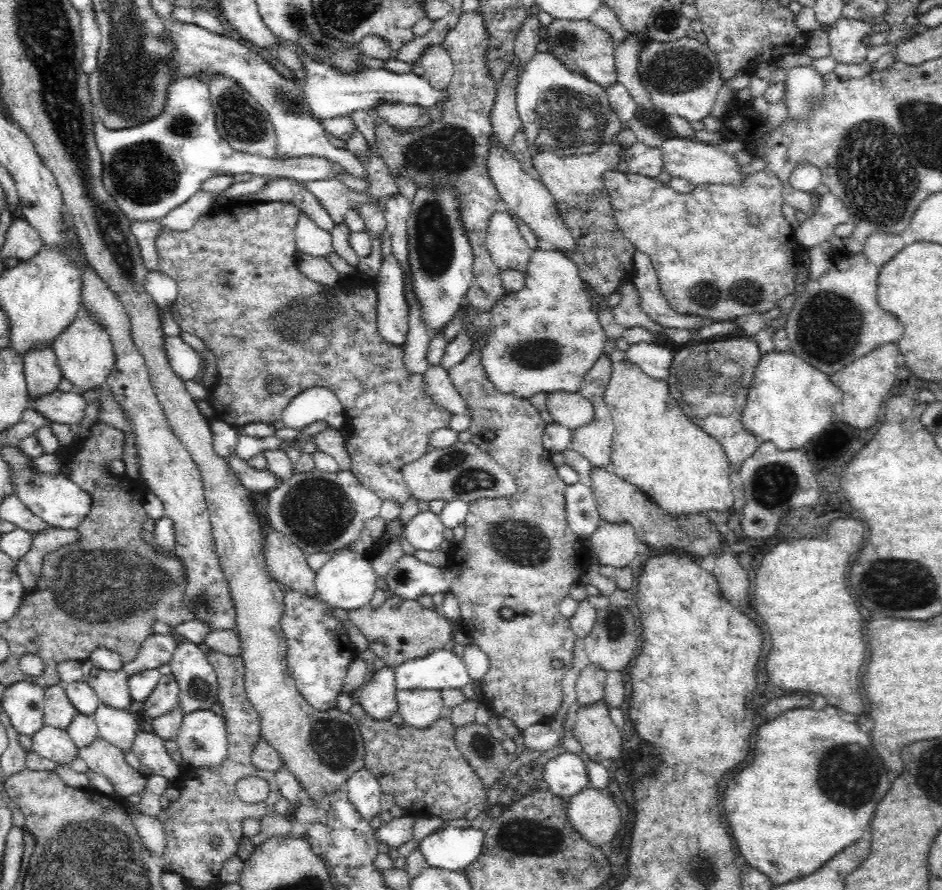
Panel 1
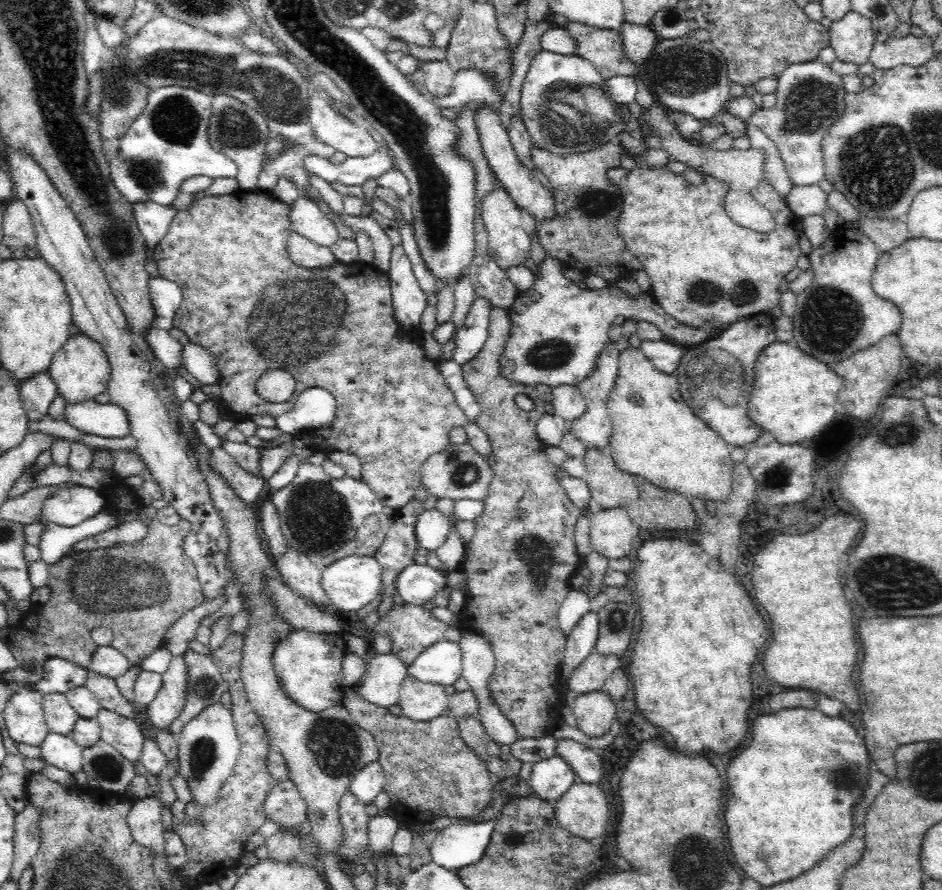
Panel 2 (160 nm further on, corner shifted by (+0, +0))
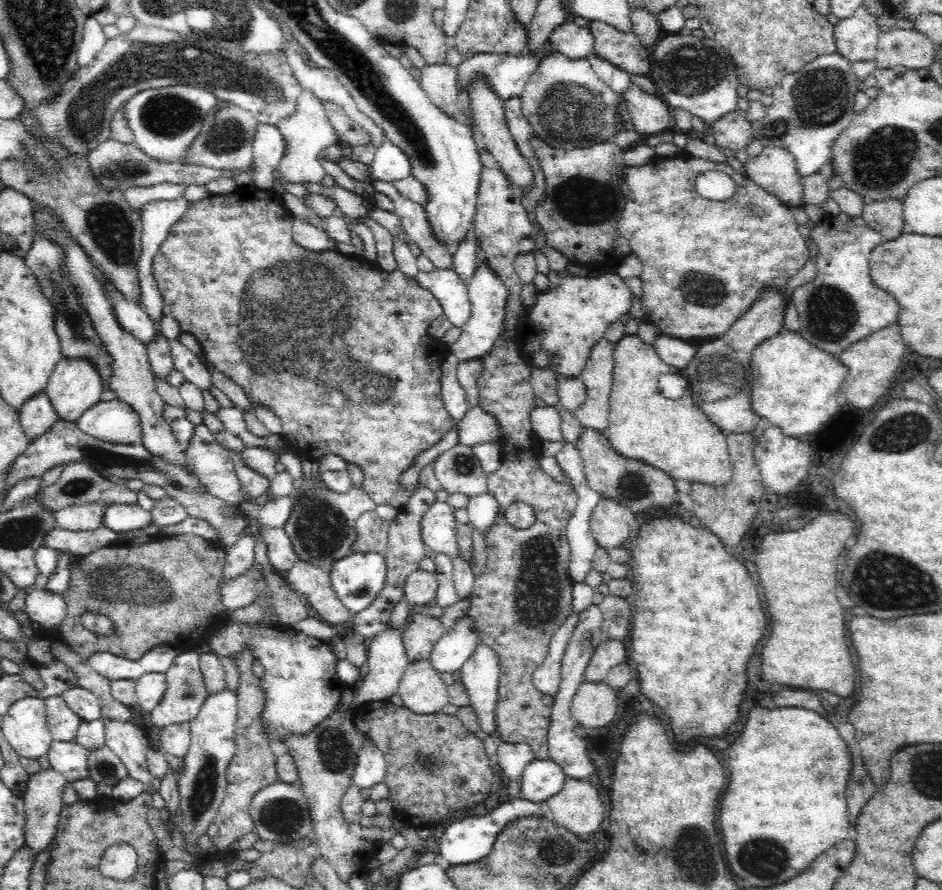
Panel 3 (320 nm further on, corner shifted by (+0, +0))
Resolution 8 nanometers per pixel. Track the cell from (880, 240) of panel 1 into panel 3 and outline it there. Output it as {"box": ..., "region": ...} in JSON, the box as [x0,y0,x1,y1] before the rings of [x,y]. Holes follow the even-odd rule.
{"box":[863,198,906,240],"region":[[[902,198],[874,200],[863,206],[863,221],[883,236],[883,240],[894,240],[906,231],[902,214]]]}

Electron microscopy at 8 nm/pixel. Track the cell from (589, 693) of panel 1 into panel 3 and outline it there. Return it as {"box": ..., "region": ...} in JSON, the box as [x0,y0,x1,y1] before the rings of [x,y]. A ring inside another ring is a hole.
{"box":[584,638,628,682],"region":[[[604,638],[596,647],[584,673],[584,680],[600,682],[606,678],[608,670],[626,661],[628,645],[622,640]]]}

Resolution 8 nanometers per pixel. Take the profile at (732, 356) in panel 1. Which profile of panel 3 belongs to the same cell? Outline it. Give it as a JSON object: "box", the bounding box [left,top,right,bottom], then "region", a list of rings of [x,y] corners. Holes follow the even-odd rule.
{"box":[678,286,792,436],"region":[[[768,286],[759,293],[759,299],[751,304],[746,312],[716,340],[704,340],[696,348],[696,356],[686,368],[678,373],[689,384],[689,394],[698,407],[724,433],[724,436],[750,433],[758,426],[760,417],[751,406],[751,382],[749,373],[751,355],[763,340],[776,336],[783,330],[784,313],[792,303],[792,294],[786,294],[782,287]]]}

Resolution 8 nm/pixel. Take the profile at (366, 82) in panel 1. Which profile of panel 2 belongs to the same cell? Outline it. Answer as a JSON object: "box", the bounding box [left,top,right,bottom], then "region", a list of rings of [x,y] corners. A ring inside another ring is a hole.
{"box":[415,68,507,108],"region":[[[475,68],[455,71],[449,95],[442,98],[430,95],[425,85],[415,83],[415,86],[439,108],[458,108],[460,104],[466,104],[466,102],[487,103],[498,108],[507,89],[506,84],[497,82],[497,76],[491,76],[489,72],[475,70]]]}

